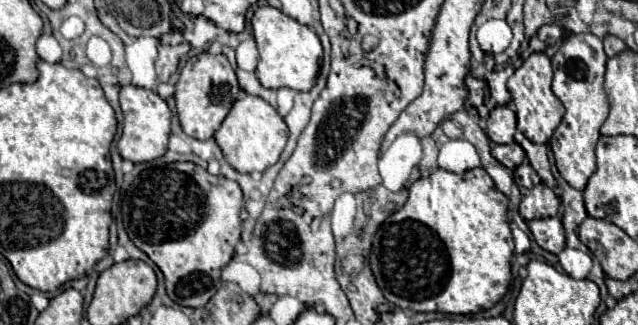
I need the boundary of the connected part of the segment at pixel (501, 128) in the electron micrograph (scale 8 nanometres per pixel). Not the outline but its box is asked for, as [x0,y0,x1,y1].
[486,107,516,143]

